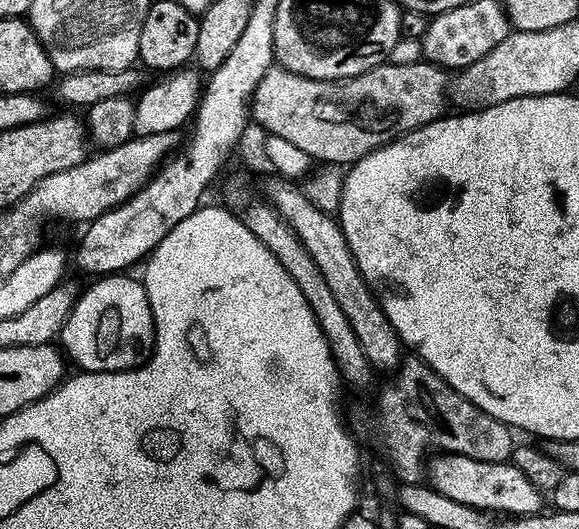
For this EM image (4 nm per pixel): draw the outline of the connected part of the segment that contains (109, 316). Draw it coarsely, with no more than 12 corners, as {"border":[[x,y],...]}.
{"border":[[91,281],[59,347],[80,372],[121,372],[156,342],[143,283]]}

